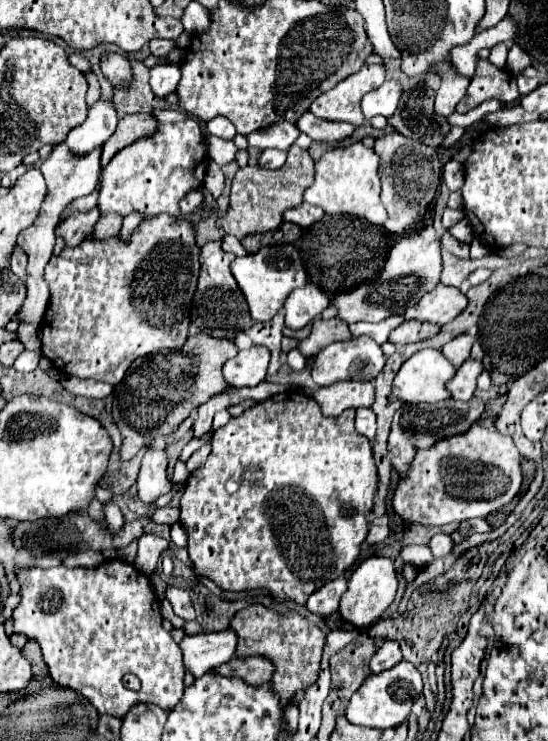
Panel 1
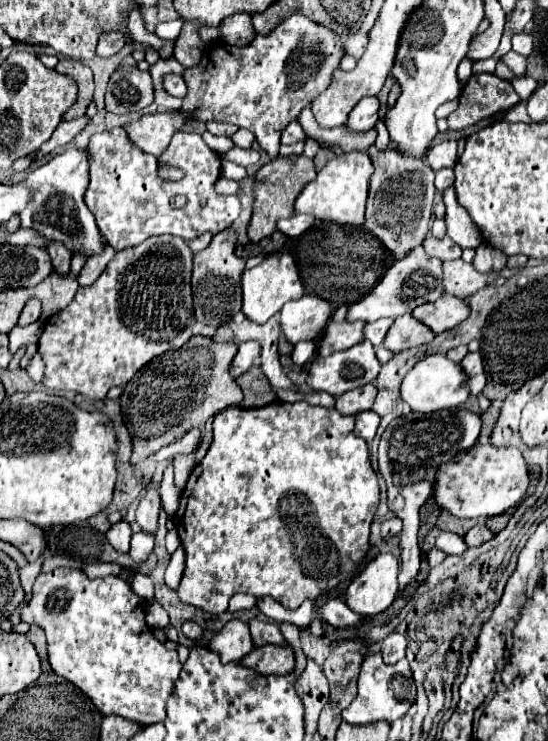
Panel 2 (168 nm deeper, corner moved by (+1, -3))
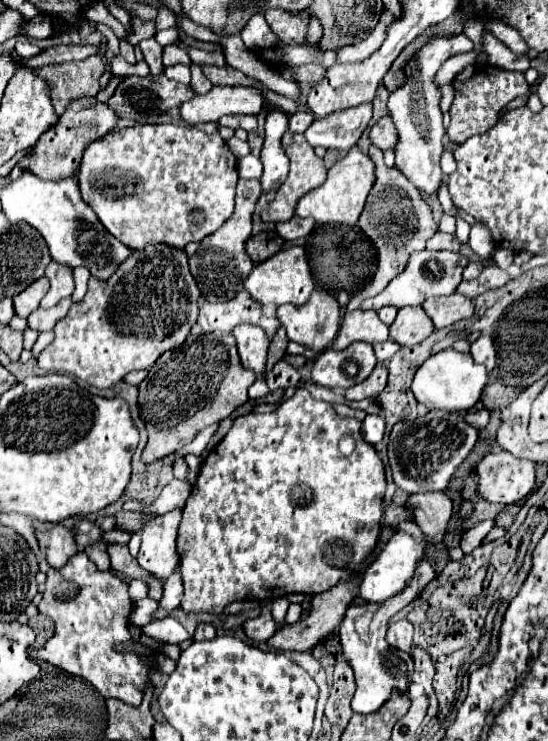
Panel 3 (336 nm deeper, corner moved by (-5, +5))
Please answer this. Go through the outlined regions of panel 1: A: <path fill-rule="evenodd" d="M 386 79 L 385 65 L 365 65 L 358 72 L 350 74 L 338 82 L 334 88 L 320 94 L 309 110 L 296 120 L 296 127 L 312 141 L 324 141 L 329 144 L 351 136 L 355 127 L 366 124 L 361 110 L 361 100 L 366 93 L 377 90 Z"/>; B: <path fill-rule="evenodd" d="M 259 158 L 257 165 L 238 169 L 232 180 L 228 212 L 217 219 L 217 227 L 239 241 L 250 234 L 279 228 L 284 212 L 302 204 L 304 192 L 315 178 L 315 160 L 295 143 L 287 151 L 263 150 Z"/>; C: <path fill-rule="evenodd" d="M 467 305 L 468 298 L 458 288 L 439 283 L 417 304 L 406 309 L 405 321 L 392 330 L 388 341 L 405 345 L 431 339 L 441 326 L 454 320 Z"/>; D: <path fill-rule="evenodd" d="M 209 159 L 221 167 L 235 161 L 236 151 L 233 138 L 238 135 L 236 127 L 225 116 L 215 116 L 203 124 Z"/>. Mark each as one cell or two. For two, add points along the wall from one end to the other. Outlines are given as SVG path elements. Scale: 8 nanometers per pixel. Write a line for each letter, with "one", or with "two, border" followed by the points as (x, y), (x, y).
A: two, border (309, 108), (321, 119), (347, 121), (355, 126)
B: two, border (287, 151), (284, 164), (280, 167), (265, 169), (257, 166)
C: two, border (405, 321), (407, 319), (417, 319), (429, 321), (440, 326)
D: two, border (206, 135), (217, 135), (232, 141)

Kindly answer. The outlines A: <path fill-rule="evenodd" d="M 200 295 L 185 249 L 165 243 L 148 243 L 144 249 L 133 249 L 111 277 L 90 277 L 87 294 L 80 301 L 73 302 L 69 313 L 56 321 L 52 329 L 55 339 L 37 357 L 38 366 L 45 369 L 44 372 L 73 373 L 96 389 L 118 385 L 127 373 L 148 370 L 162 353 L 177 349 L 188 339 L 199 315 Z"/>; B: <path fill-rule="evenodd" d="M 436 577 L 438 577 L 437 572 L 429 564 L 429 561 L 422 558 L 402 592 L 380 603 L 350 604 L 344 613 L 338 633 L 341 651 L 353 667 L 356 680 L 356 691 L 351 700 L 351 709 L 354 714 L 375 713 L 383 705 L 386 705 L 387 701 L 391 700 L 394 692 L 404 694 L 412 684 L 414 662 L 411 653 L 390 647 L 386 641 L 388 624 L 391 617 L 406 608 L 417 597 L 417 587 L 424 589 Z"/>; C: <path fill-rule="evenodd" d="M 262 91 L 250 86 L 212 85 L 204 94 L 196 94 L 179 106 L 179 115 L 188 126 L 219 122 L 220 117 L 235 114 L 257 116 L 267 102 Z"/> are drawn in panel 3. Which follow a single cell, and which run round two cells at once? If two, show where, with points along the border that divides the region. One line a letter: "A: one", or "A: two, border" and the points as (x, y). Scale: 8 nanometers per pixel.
A: one
B: one
C: one

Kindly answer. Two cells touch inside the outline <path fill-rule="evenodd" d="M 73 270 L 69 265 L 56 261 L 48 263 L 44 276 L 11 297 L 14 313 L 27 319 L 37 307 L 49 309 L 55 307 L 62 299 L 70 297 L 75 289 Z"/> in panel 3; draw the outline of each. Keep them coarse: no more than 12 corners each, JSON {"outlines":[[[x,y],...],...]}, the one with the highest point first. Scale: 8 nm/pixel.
{"outlines":[[[56,261],[44,276],[50,288],[40,301],[43,309],[55,307],[75,289],[73,270]],[[47,276],[11,297],[14,313],[20,318],[40,306],[47,294]]]}

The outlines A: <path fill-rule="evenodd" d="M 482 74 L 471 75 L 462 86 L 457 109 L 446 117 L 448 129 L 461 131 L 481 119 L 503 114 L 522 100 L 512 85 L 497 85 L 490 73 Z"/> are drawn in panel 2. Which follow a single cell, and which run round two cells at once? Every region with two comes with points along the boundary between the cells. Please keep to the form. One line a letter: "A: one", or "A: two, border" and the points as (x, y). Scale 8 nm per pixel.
A: one

